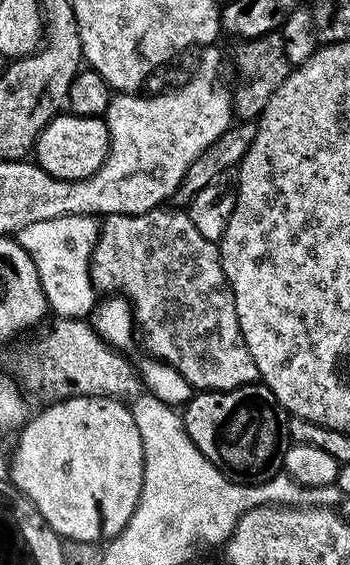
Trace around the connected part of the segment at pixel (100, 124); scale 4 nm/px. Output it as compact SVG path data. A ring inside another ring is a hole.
M59 114L43 127L32 152L38 165L48 175L61 180L83 180L100 170L100 166L106 161L109 145L110 135L105 119Z

